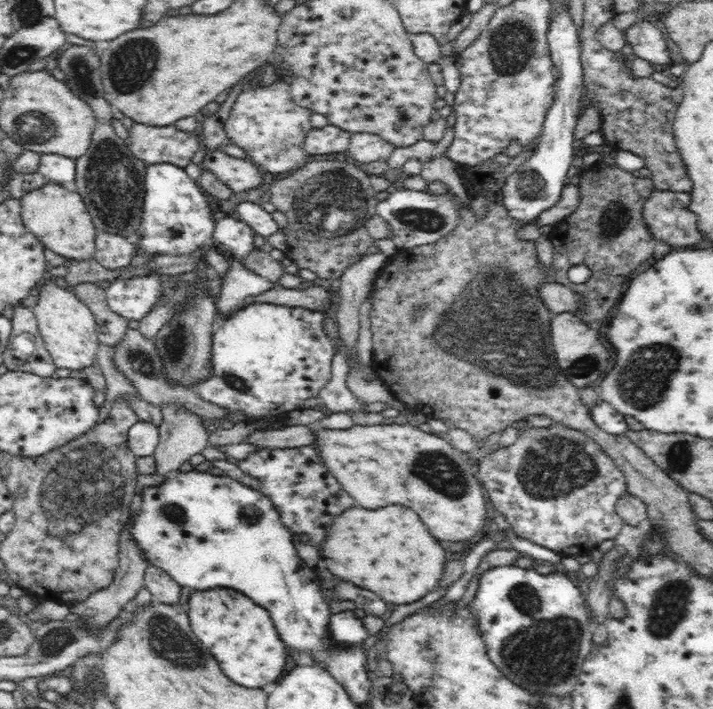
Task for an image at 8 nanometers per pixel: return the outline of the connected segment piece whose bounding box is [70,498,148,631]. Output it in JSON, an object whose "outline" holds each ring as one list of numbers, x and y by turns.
{"outline":[[136,498,135,504,131,506,132,509,129,512,128,522,124,526,124,530,122,530,118,552,118,570,112,584,104,590,92,593,86,601,72,604,70,608,72,613,82,615,84,617,82,621,94,631,97,631,99,626,110,622,112,618,122,614,124,604,135,598,138,590,144,587,144,577,148,562,144,558,142,551,140,551,139,546,136,545,136,540,131,533,131,527,134,526,134,518,138,510,137,502,138,498]]}

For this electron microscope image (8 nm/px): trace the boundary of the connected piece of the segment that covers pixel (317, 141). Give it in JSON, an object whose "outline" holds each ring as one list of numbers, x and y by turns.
{"outline":[[332,124,325,128,313,128,306,136,304,149,308,154,314,156,346,152,352,135]]}

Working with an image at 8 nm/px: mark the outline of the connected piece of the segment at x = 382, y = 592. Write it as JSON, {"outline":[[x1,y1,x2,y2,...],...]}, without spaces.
{"outline":[[351,506,338,522,332,518,332,526,325,540,322,564,333,577,376,592,386,603,417,601,435,590,445,576,444,550,434,544,434,536,426,532,426,526,410,508,386,506,386,510,366,510]]}

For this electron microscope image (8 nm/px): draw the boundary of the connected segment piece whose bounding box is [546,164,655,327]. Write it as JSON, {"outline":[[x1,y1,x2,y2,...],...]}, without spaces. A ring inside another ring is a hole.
{"outline":[[613,165,602,166,596,172,584,170,579,178,580,202,576,209,551,225,546,235,552,245,552,262,548,267,552,280,567,286,583,298,581,309,572,312,585,322,600,322,606,326,608,312,618,304,619,287,623,280,646,259,654,255,653,235,649,233,642,209,655,192,655,186,648,177,634,177,630,171],[584,264,590,269,589,278,582,283,568,279,568,268],[614,296,614,300,606,300],[598,298,598,300,596,300],[600,312,606,312,600,316]]}

